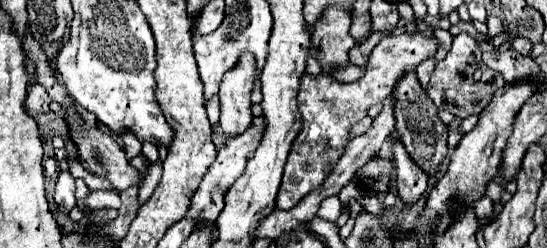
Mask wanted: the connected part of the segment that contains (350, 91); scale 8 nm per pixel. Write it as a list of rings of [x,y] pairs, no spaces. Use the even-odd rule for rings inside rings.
[[[397,34],[397,36],[385,36],[371,52],[365,76],[359,78],[357,82],[341,84],[333,80],[327,74],[319,76],[309,76],[305,74],[301,78],[301,94],[299,94],[299,112],[303,114],[303,130],[295,138],[293,148],[289,152],[285,172],[283,172],[283,182],[279,188],[279,196],[275,200],[279,210],[291,210],[299,200],[319,188],[327,172],[325,168],[335,166],[347,146],[347,136],[349,130],[355,122],[363,120],[367,110],[373,104],[381,104],[393,90],[395,90],[395,80],[403,76],[403,72],[413,72],[427,56],[433,56],[439,50],[439,40],[435,36],[427,38],[423,34]]]

